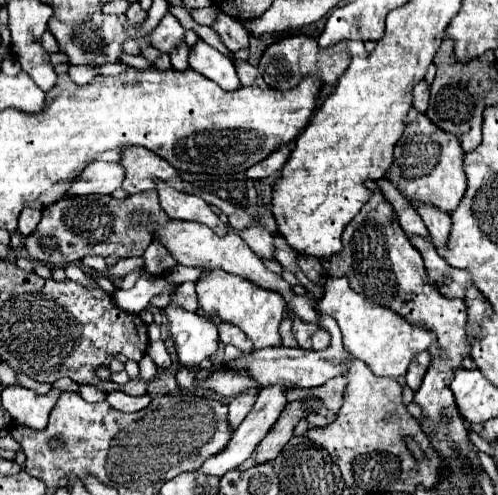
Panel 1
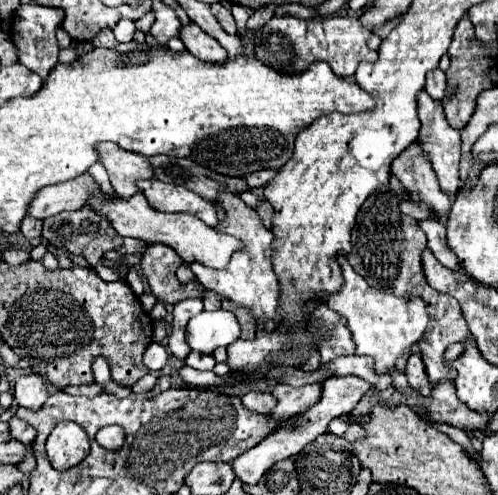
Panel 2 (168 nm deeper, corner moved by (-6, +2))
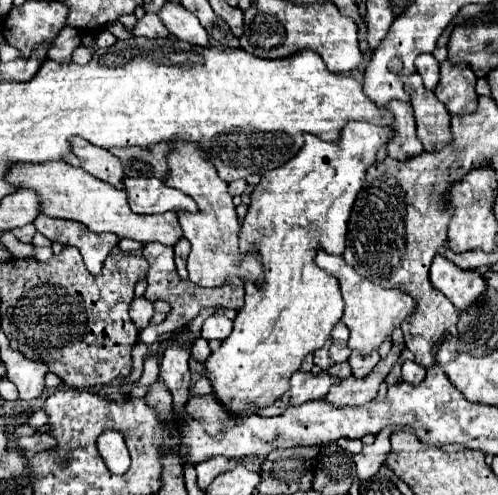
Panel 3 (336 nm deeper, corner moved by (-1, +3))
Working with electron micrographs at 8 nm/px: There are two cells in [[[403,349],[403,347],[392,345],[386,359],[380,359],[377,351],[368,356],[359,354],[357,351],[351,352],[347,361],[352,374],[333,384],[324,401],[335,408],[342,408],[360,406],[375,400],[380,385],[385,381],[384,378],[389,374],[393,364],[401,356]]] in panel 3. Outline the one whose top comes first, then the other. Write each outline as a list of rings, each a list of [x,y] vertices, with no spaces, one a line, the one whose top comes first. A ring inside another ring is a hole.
[[[392,345],[388,357],[379,360],[374,371],[370,372],[366,378],[359,379],[350,375],[348,378],[339,379],[338,383],[330,387],[324,401],[335,408],[342,408],[360,406],[375,400],[380,385],[385,381],[384,378],[389,374],[393,364],[401,356],[403,349],[403,347]]]
[[[353,351],[347,361],[352,371],[351,375],[354,376],[354,378],[362,379],[374,371],[374,367],[378,365],[379,360],[381,359],[377,351],[370,353],[368,356]]]

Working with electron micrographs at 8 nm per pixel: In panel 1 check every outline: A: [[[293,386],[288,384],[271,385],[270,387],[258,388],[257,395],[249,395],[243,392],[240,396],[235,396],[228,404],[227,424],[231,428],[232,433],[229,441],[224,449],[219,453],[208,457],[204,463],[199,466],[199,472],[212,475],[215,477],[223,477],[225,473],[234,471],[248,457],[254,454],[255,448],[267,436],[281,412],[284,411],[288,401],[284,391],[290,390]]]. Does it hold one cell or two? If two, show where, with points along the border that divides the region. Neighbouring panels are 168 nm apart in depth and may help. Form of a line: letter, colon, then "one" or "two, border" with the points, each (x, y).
A: two, border (256, 395), (251, 408), (232, 430)

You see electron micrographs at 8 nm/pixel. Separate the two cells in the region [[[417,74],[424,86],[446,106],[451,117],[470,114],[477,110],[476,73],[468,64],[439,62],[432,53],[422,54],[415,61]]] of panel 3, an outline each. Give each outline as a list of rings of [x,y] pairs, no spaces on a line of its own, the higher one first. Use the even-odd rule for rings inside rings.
[[[432,53],[422,54],[415,61],[417,74],[422,77],[427,90],[435,90],[440,79],[439,61]]]
[[[439,62],[440,79],[433,90],[436,98],[446,106],[451,117],[470,114],[477,110],[476,73],[468,64]]]

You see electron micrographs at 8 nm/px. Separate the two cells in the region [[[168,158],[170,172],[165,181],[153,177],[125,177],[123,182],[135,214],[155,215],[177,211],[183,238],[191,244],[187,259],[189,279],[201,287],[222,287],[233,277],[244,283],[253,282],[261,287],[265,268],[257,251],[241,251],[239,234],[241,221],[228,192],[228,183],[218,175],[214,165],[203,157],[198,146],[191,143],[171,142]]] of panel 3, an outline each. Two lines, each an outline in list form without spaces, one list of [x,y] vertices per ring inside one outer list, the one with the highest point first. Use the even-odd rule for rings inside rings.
[[[171,142],[168,158],[170,172],[165,178],[166,184],[190,196],[198,206],[198,213],[177,211],[183,238],[191,244],[187,259],[189,279],[201,287],[222,287],[233,277],[240,278],[244,283],[253,282],[261,287],[264,281],[265,268],[257,251],[241,251],[239,234],[241,221],[236,213],[236,206],[228,192],[228,183],[218,175],[214,165],[203,157],[198,146],[191,143]]]
[[[125,177],[123,182],[130,208],[135,214],[155,215],[169,211],[198,213],[198,206],[190,196],[159,178]]]

